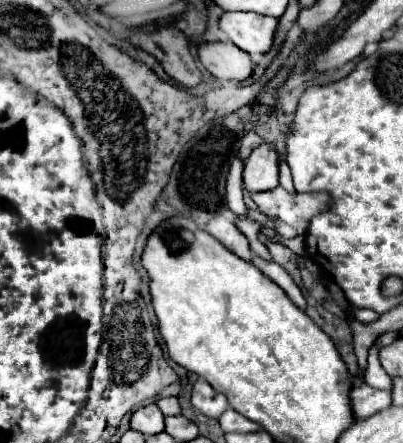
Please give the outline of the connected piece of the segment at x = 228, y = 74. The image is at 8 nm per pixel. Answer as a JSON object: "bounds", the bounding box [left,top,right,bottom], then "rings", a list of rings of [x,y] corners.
{"bounds":[198,42,252,82],"rings":[[[200,42],[198,58],[204,68],[222,80],[242,82],[252,74],[252,60],[232,42]]]}

